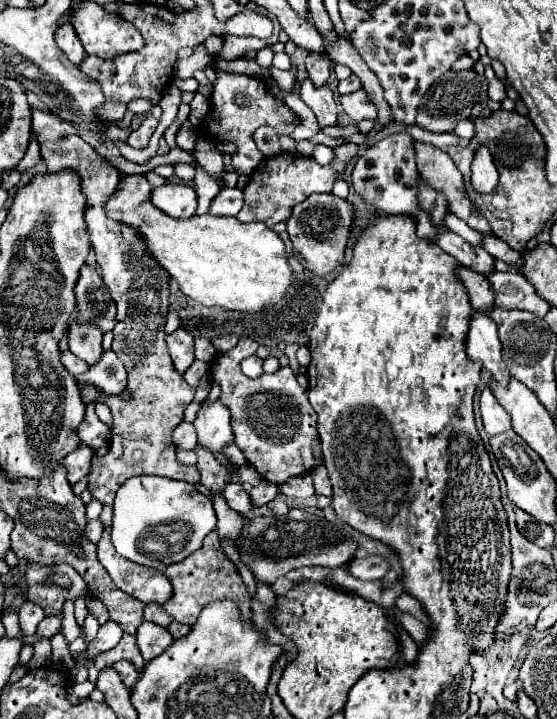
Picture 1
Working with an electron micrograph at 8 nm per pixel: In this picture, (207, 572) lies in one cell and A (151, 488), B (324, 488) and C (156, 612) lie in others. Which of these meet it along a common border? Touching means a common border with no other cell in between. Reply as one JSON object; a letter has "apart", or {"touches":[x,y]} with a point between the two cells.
{"A":{"touches":[191,553]},"B":"apart","C":{"touches":[167,612]}}

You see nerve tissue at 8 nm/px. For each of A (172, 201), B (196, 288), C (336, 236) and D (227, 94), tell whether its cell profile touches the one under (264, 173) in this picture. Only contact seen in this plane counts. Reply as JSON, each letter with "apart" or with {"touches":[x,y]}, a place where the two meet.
{"A":"apart","B":{"touches":[253,221]},"C":{"touches":[305,199]},"D":{"touches":[257,166]}}

